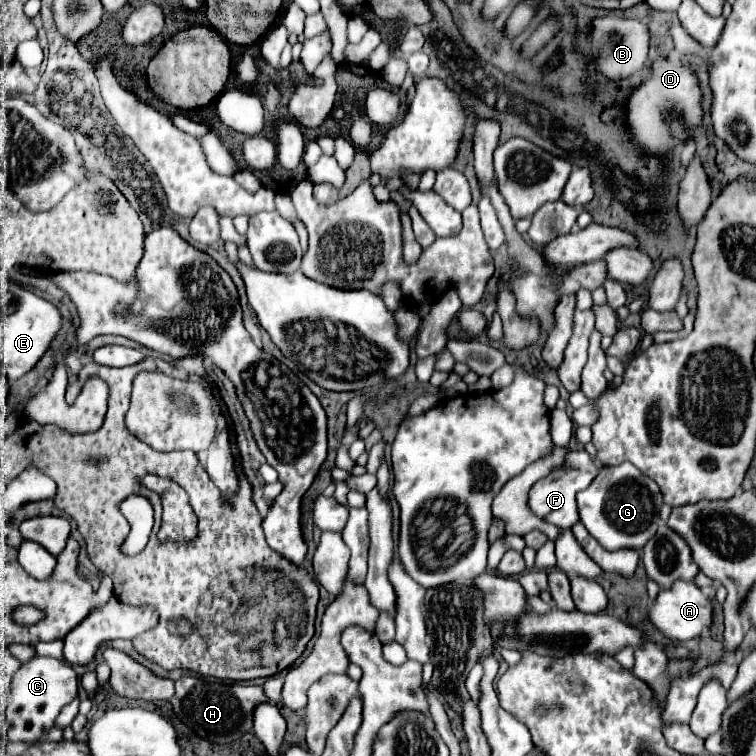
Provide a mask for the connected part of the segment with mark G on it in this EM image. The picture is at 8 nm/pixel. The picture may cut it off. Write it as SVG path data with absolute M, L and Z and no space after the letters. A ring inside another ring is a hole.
M622 463L616 467L602 467L596 479L588 489L576 495L580 521L588 529L588 533L606 549L622 549L632 547L640 549L658 529L660 525L660 507L662 495L658 485L640 473L632 463ZM602 499L604 499L604 515L602 515Z

